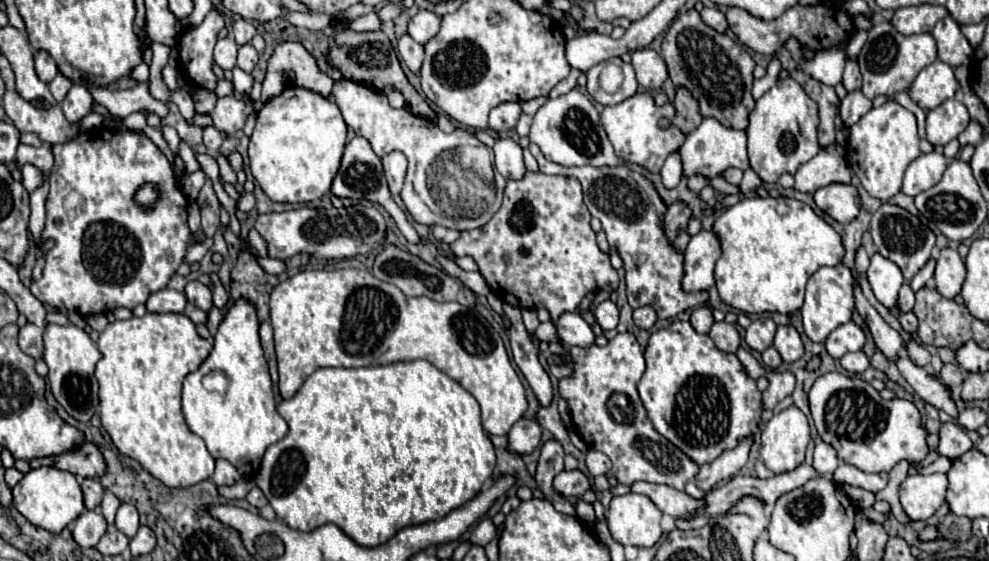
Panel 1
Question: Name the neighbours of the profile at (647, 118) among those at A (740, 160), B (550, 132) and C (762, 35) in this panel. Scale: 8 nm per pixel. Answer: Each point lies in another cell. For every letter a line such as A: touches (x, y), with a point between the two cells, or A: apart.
A: touches (683, 142)
B: touches (609, 140)
C: apart

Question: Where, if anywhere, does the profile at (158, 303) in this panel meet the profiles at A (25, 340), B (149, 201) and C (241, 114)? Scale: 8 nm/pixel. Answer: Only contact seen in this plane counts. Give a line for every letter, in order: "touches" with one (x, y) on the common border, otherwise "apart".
A: apart
B: apart
C: apart

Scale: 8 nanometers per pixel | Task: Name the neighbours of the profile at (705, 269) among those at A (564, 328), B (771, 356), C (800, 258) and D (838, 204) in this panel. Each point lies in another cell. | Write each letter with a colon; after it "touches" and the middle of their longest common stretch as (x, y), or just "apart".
A: apart
B: apart
C: touches (718, 257)
D: apart

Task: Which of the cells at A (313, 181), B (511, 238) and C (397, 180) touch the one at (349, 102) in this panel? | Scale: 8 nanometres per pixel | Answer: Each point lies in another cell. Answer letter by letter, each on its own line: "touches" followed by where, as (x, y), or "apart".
A: touches (341, 113)
B: touches (492, 215)
C: touches (406, 165)

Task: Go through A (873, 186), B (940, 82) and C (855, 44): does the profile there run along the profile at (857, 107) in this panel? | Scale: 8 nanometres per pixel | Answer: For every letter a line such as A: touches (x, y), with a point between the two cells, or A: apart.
A: touches (861, 117)
B: apart
C: apart

